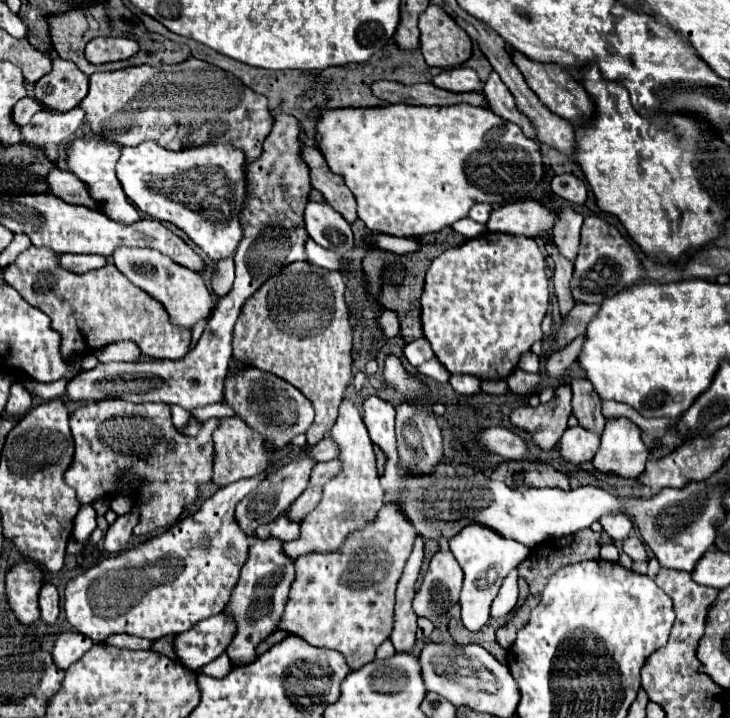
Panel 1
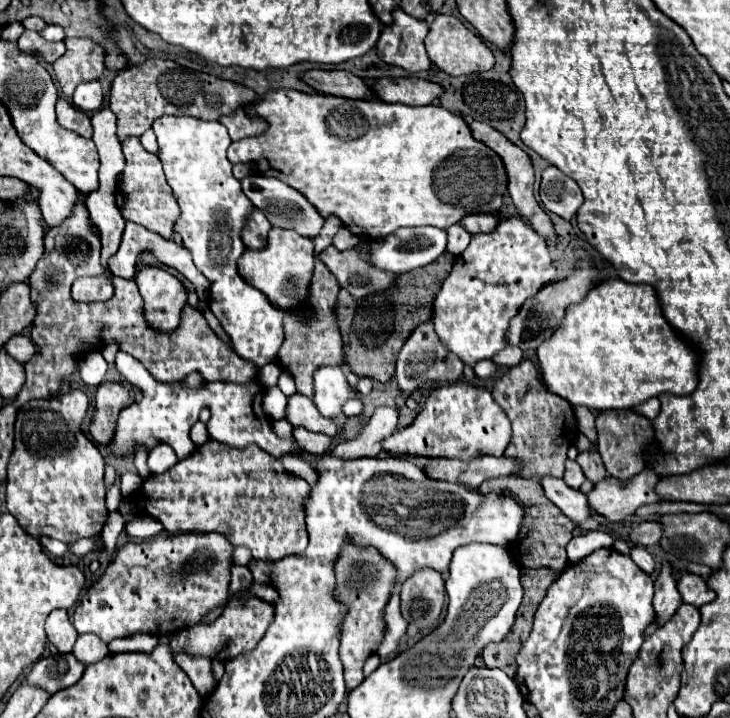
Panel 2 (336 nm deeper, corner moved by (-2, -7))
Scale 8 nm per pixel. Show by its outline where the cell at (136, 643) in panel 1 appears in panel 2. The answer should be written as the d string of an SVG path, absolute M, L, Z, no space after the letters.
M232 597L228 607L224 609L224 613L210 625L196 625L184 631L178 631L172 637L172 649L174 651L190 651L196 655L204 655L210 659L218 659L218 661L226 661L232 659L244 651L250 651L252 647L256 647L256 643L264 637L264 631L268 629L268 623L272 623L272 607L268 607L268 603L256 599L256 597Z

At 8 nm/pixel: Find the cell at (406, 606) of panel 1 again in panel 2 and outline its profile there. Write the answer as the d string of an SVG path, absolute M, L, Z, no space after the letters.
M398 589L392 591L386 607L384 607L384 639L376 651L376 655L380 659L386 659L390 657L396 649L398 649L398 643L400 643L400 637L406 633L406 621L404 617L400 615L400 603L398 603L400 595L398 595Z

